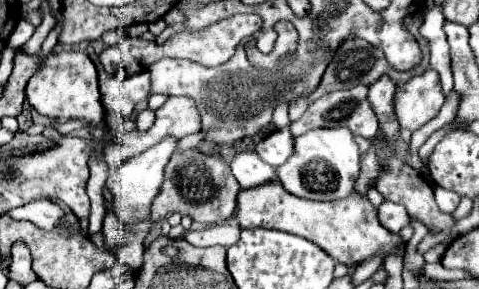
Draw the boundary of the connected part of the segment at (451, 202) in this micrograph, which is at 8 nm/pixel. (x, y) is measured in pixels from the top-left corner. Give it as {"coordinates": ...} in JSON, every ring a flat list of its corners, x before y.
{"coordinates":[[435,187,435,201,437,201,439,209,455,209,459,203,459,195,451,193,443,187]]}

